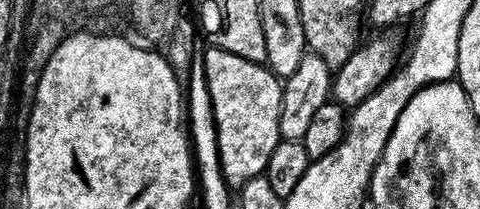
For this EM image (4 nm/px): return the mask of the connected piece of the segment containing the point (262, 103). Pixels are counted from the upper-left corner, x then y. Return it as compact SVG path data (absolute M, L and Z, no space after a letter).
M208 48L203 51L212 97L212 117L216 124L216 147L220 153L220 171L229 187L239 188L248 180L261 177L270 160L270 152L280 141L278 116L282 104L282 82L267 65L242 60L234 52Z

